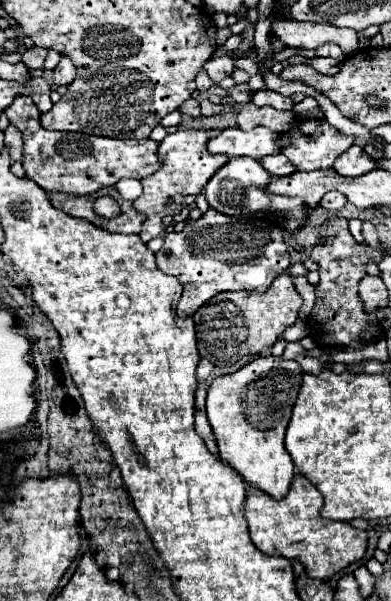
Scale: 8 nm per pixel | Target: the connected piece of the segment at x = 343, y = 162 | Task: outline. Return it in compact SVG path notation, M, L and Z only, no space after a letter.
M351 146L347 152L343 152L335 162L333 168L337 174L341 176L361 176L365 172L371 172L375 168L375 162L363 152L363 148L359 146Z

